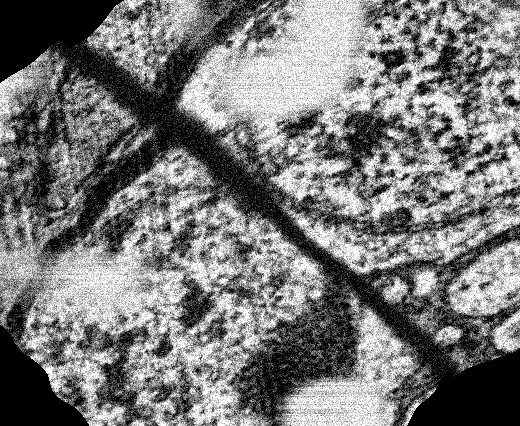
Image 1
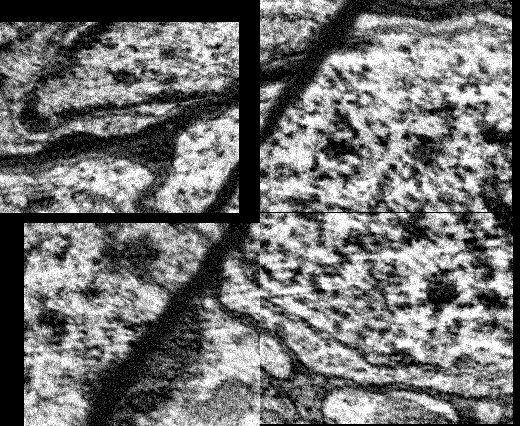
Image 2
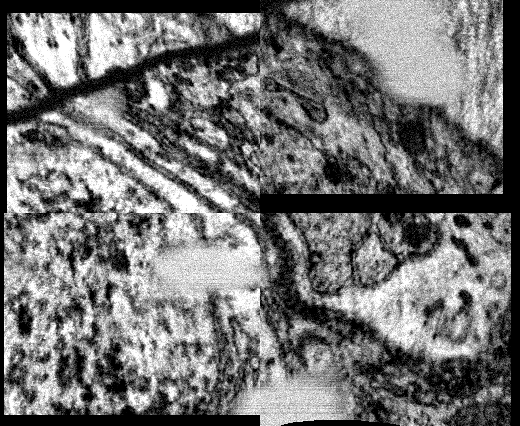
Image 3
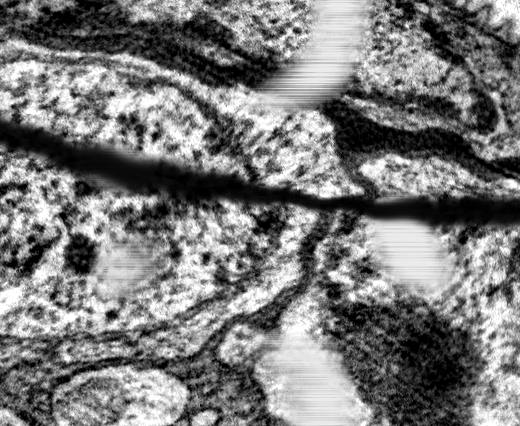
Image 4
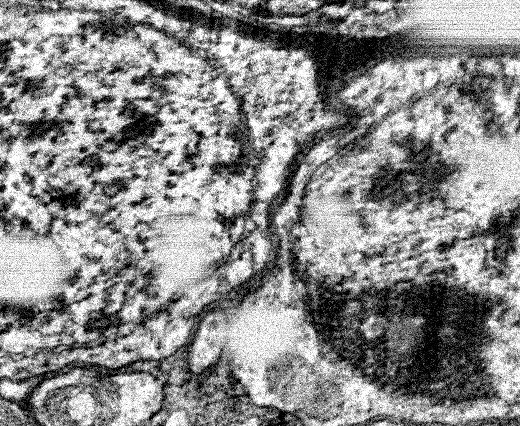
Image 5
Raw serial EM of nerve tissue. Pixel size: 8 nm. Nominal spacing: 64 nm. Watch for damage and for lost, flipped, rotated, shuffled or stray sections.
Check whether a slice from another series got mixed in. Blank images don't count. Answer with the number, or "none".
3

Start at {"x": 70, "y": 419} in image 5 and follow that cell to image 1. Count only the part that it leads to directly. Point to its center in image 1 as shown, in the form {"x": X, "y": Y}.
{"x": 502, "y": 276}

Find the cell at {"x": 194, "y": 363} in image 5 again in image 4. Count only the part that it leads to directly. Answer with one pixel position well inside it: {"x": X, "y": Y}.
{"x": 240, "y": 342}

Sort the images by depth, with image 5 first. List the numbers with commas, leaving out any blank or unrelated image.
5, 2, 4, 1

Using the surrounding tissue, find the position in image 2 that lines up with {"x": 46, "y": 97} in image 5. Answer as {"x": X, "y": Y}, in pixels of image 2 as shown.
{"x": 426, "y": 124}

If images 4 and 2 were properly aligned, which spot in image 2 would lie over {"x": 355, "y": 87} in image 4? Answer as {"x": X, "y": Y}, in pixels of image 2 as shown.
{"x": 162, "y": 100}

